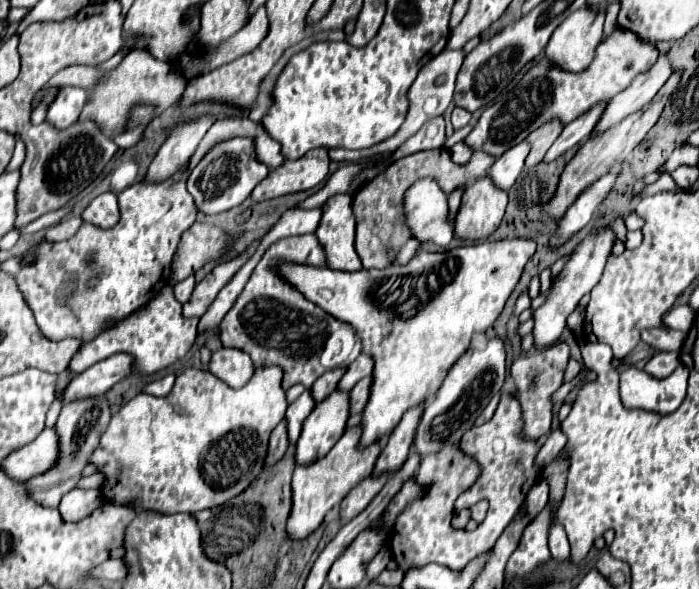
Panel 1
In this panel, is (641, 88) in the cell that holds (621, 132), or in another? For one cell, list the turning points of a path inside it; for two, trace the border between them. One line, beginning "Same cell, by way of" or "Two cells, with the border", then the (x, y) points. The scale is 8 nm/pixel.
Two cells, with the border (602, 131), (625, 119), (625, 116), (639, 111), (656, 96), (656, 93), (661, 88)

